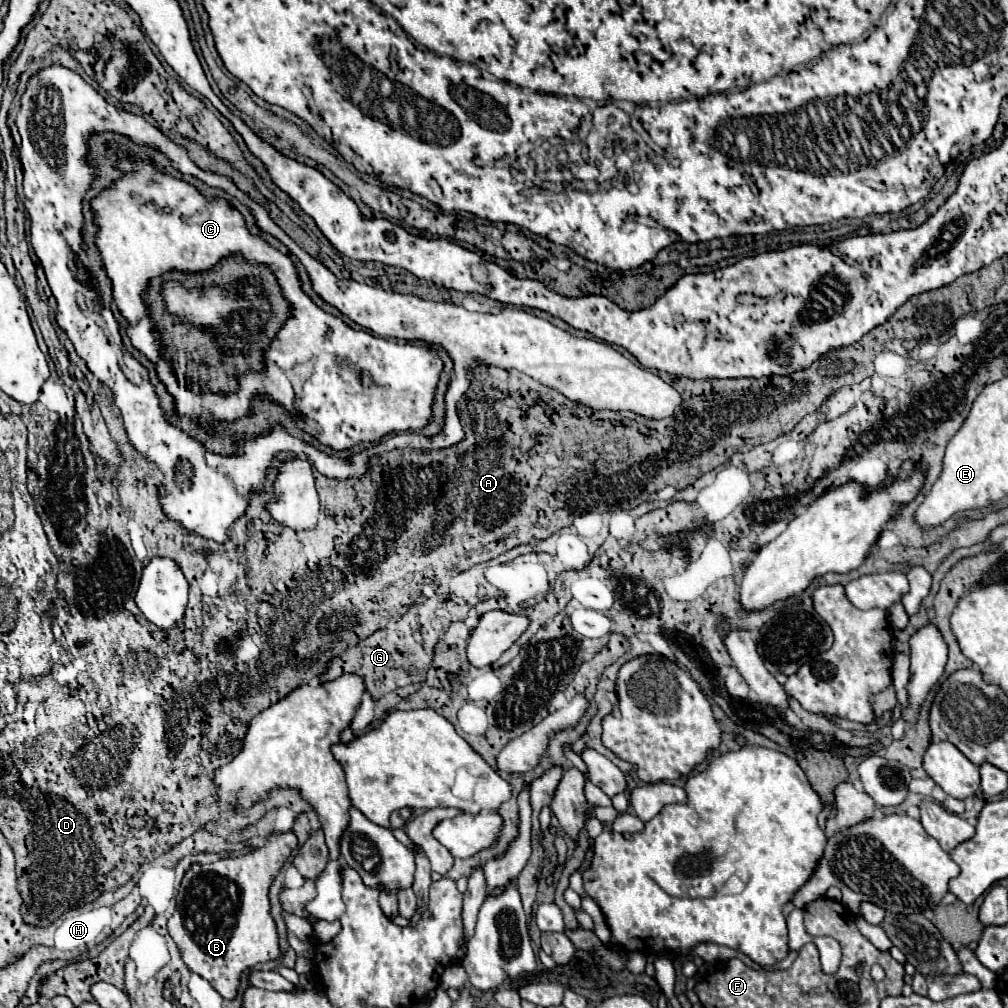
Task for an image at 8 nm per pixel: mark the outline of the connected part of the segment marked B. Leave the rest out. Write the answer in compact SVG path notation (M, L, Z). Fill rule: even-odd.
M292 831L270 835L266 847L254 849L252 853L236 859L220 859L216 863L206 863L206 865L194 863L182 879L182 887L178 891L178 905L168 921L168 931L176 941L176 945L180 947L186 967L192 973L204 977L224 999L236 997L242 973L250 971L258 963L276 961L282 955L278 945L276 923L270 915L268 891L272 881L280 873L282 865L286 863L288 857L292 857L296 847L298 847L298 839Z

